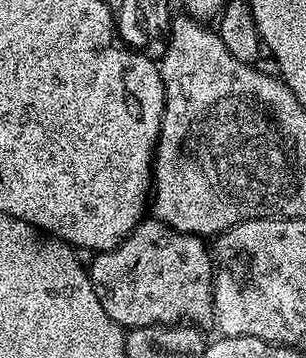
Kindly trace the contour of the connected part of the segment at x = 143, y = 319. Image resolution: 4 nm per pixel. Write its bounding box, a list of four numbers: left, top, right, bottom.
[88,217,214,329]

